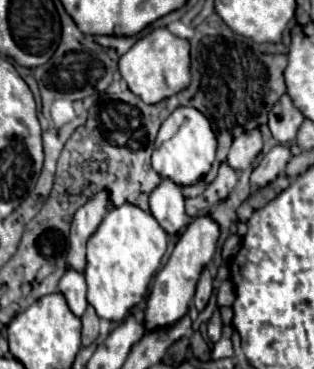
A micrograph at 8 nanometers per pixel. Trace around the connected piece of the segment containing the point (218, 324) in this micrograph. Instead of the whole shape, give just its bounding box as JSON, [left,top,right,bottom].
[207,310,223,343]

